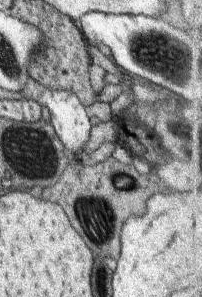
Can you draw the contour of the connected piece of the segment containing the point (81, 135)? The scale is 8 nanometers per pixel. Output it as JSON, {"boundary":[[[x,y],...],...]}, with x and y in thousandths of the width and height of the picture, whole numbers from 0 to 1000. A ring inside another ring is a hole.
{"boundary":[[[149,259],[139,286],[114,313],[119,330],[168,333],[198,357],[238,364],[248,377],[252,421],[282,461],[297,468],[307,492],[361,519],[406,512],[406,492],[436,475],[455,421],[446,394],[426,380],[421,357],[406,354],[396,333],[361,313],[307,300],[292,290],[262,290],[252,296],[223,293],[198,279],[163,273]]]}

